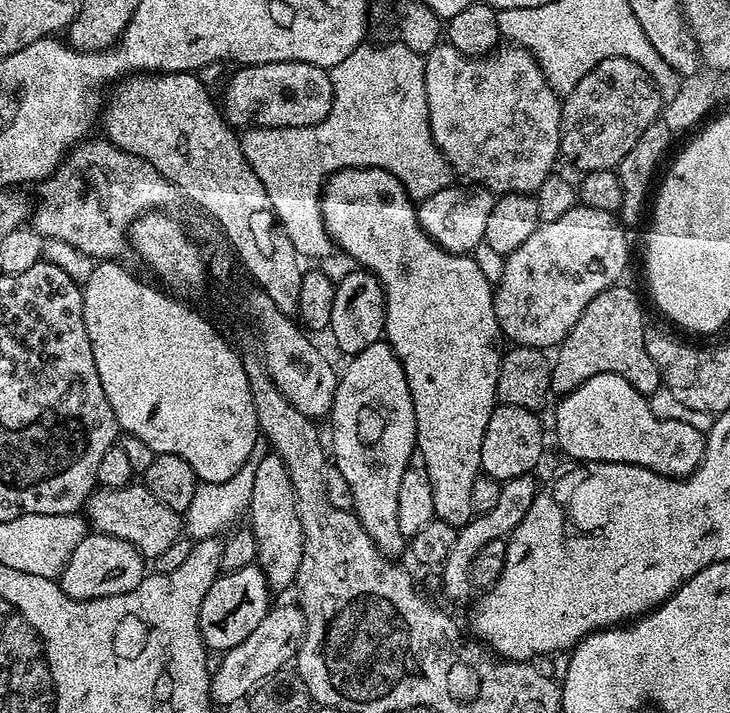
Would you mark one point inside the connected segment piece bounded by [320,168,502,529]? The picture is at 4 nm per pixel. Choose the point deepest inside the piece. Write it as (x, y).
(439, 319)

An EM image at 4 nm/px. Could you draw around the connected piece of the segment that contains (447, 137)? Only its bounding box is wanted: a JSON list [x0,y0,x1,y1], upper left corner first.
[424,42,561,194]

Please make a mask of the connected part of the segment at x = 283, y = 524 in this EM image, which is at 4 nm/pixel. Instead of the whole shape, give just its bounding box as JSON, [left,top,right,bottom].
[250,454,304,593]

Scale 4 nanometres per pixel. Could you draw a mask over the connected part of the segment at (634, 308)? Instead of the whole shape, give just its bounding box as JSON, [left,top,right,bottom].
[552,286,662,397]

